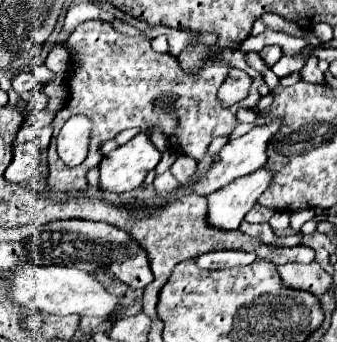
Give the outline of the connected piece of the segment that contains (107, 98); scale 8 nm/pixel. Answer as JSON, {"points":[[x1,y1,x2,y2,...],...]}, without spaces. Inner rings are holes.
{"points":[[85,21,75,33,67,39,67,47,73,51,75,69,69,75,69,97,65,107,53,119,53,139,47,151,49,175,47,191,53,195,77,195,89,189,85,175,99,167,101,153,99,143,113,139,119,131,131,127,151,127,149,133,161,133,167,145,173,151,201,161,207,145,215,137,229,139,237,127,239,109,223,109,217,101,217,89,228,77,229,67,241,69,253,77,253,91,245,99,245,109,255,109,261,95,259,87,265,85,265,79,255,69,247,67,243,53,233,49,223,49,217,57,209,57,197,73,185,73,179,65,179,59,171,53,157,53,151,47,151,39,145,35,129,37,119,33,109,21],[75,113,83,113,93,123,89,135,89,153,87,159,77,167,67,167,59,155,55,137,65,119]]}

